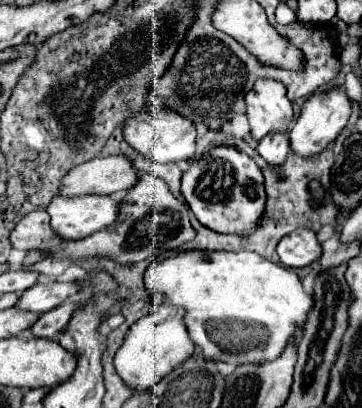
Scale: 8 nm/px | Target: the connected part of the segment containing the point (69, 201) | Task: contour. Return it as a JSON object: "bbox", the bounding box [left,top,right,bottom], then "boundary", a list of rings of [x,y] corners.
{"bbox":[47,195,121,239],"boundary":[[[77,195],[77,197],[53,197],[53,201],[47,207],[47,213],[51,215],[53,231],[63,239],[83,239],[95,231],[105,229],[105,225],[111,225],[117,221],[117,205],[121,201],[113,199],[111,195]]]}

